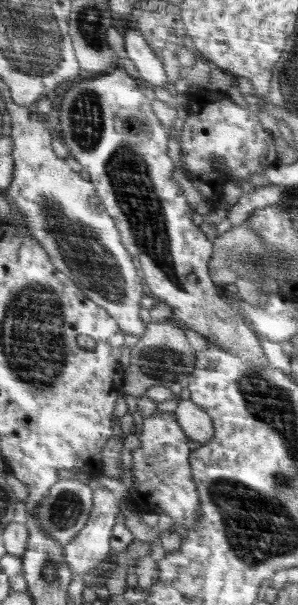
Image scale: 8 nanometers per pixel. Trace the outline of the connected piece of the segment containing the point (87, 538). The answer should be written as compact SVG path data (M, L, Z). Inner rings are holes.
M105 487L96 489L95 508L91 510L90 520L84 525L82 532L65 545L63 550L66 554L66 562L76 576L87 573L88 570L98 566L100 562L111 558L111 533L114 532L119 510L119 498L114 493Z

